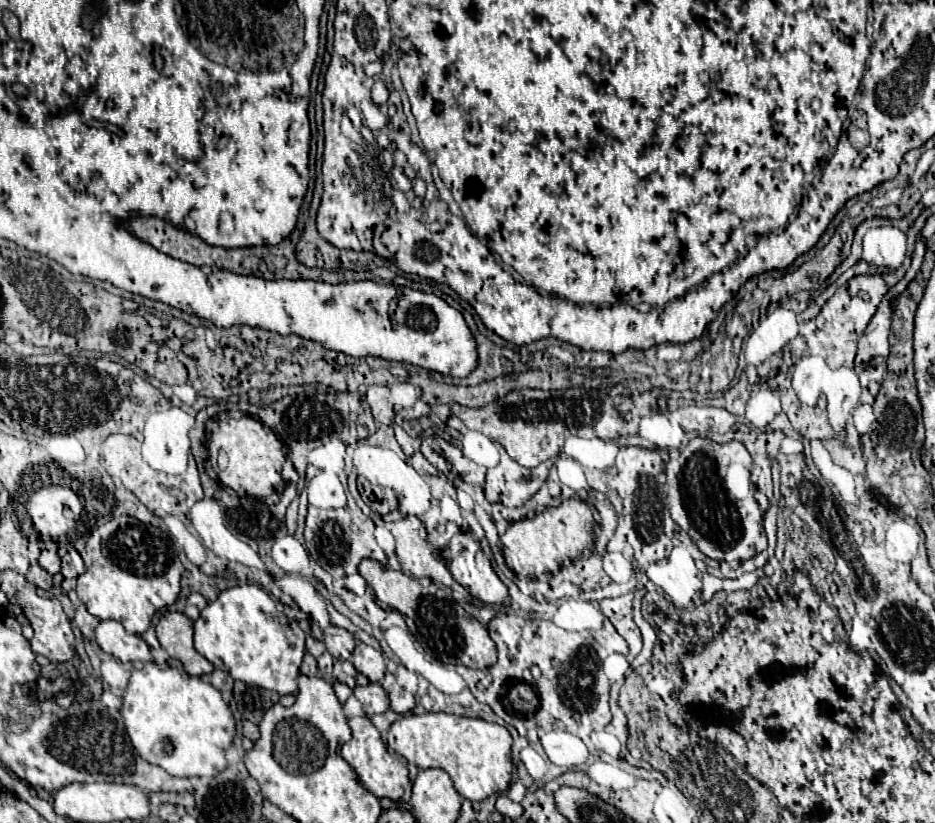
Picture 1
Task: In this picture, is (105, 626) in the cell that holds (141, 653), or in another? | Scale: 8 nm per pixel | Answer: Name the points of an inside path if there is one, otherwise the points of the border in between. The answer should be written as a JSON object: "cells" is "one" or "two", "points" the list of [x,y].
{"cells":"one","points":[[119,645]]}

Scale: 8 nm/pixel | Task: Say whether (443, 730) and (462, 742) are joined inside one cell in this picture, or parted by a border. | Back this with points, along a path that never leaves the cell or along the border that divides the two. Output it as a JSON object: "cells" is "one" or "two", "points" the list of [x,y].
{"cells":"one","points":[[454,731]]}

